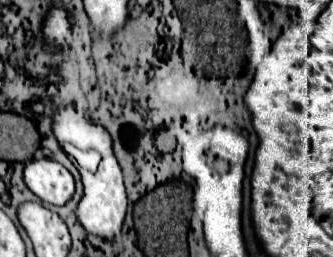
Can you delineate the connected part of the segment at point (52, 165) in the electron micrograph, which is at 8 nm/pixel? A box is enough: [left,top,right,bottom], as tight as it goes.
[23,160,75,206]

